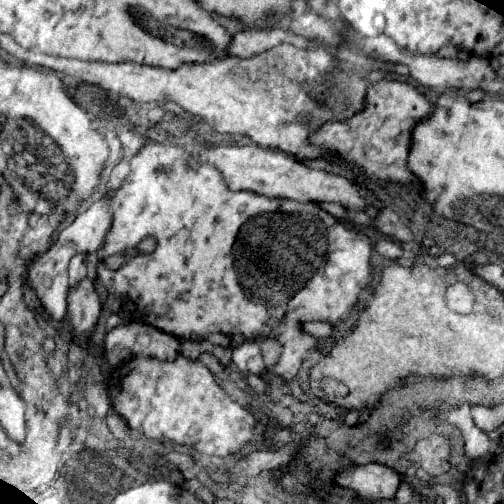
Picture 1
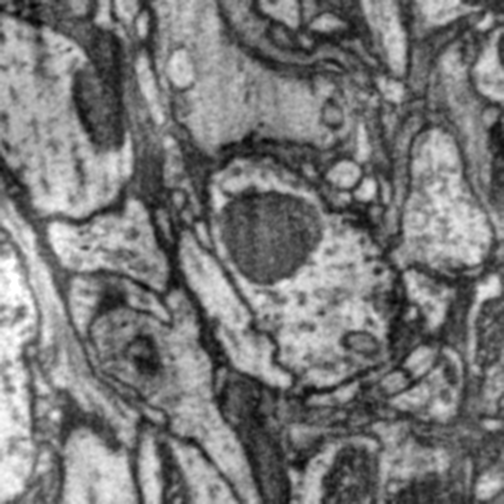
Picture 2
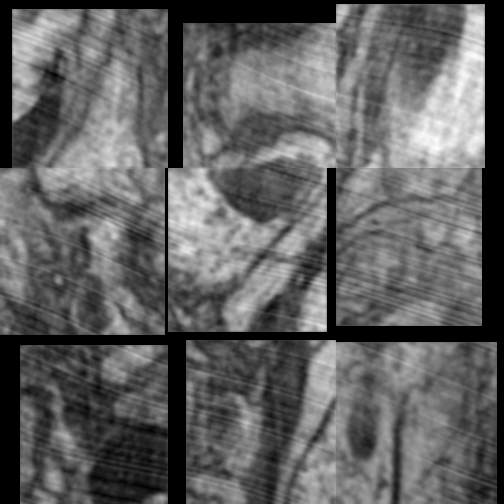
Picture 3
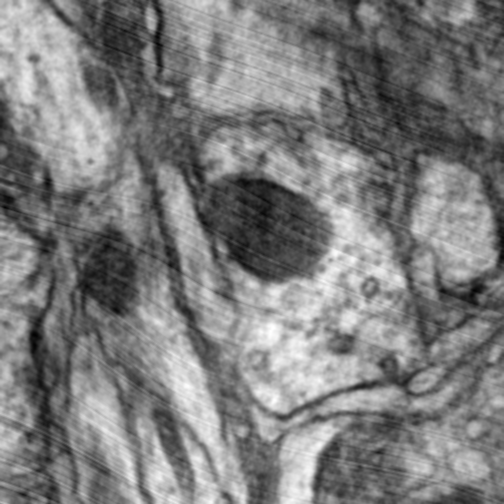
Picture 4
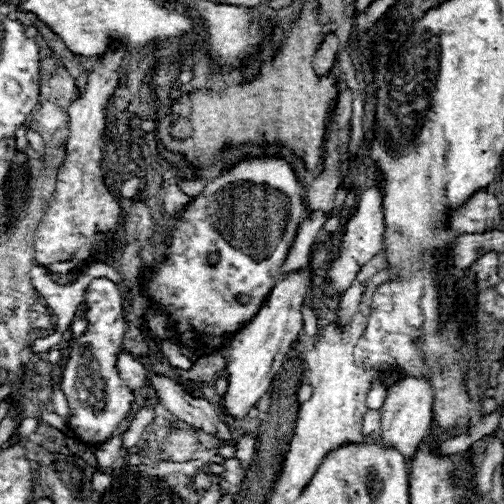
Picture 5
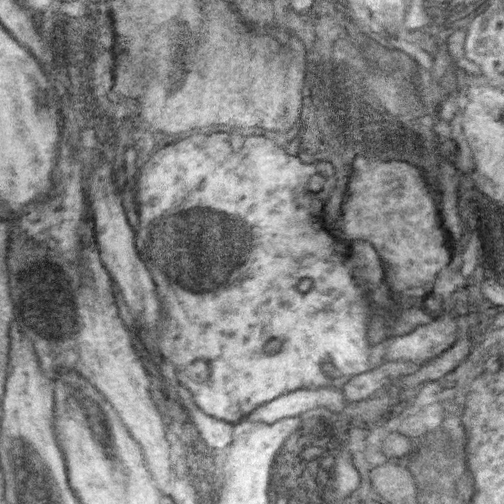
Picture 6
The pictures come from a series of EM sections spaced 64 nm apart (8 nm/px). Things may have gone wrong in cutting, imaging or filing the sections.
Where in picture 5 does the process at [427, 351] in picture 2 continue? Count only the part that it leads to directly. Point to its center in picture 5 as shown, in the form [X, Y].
[130, 371]

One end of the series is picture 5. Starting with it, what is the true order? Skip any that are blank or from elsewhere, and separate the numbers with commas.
5, 3, 2, 1, 4, 6

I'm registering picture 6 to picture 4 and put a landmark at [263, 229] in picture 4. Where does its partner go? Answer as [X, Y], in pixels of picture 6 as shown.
[197, 253]

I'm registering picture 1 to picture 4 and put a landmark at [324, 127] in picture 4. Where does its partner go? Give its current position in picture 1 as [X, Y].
[324, 366]

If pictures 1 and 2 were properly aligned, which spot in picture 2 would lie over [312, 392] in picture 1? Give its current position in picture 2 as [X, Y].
[349, 118]

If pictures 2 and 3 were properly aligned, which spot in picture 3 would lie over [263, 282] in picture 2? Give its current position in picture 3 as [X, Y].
[268, 218]

